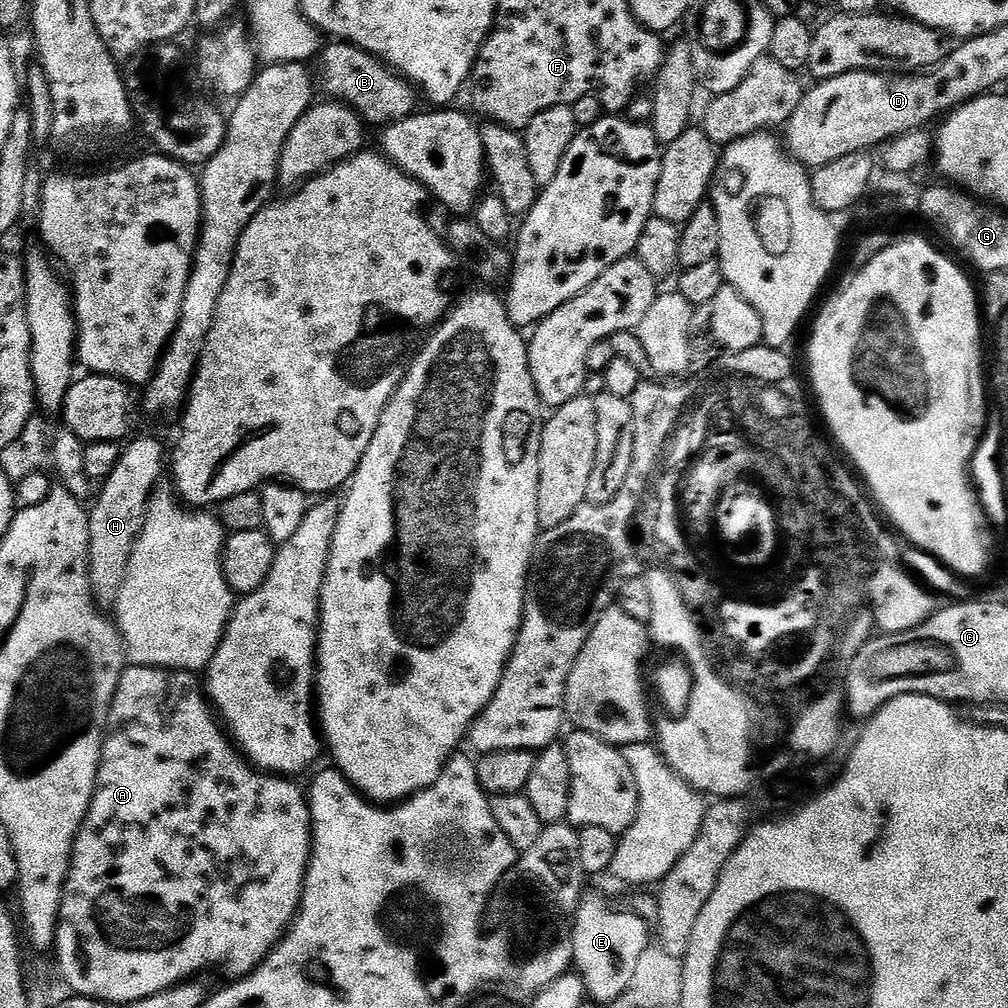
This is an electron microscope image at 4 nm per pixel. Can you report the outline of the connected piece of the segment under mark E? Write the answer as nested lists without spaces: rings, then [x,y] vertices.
[[[585,895],[580,901],[579,908],[574,913],[576,924],[572,929],[572,958],[575,971],[584,979],[584,986],[589,997],[592,996],[600,1004],[612,1006],[617,999],[624,995],[631,985],[637,963],[643,952],[648,948],[650,937],[648,937],[649,921],[640,916],[635,916],[631,910],[615,912],[600,896]]]

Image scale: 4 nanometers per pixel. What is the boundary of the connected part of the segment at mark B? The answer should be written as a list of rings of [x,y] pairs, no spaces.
[[[332,42],[321,47],[318,53],[320,65],[314,68],[318,84],[324,87],[324,96],[339,100],[359,114],[365,125],[397,124],[417,111],[418,93],[403,76],[389,68],[384,61],[369,52],[363,52],[354,44]]]

